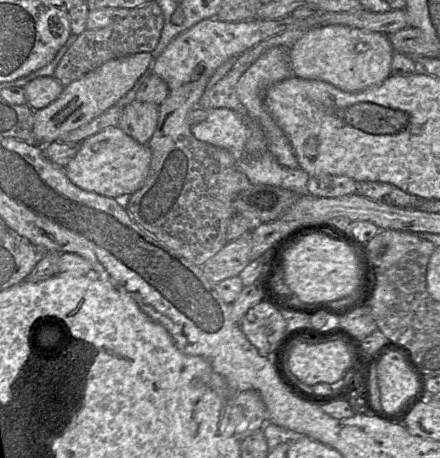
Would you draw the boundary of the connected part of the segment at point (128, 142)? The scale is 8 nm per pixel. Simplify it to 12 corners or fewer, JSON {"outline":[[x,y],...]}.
{"outline":[[118,126],[85,139],[64,167],[77,187],[116,199],[151,163]]}

